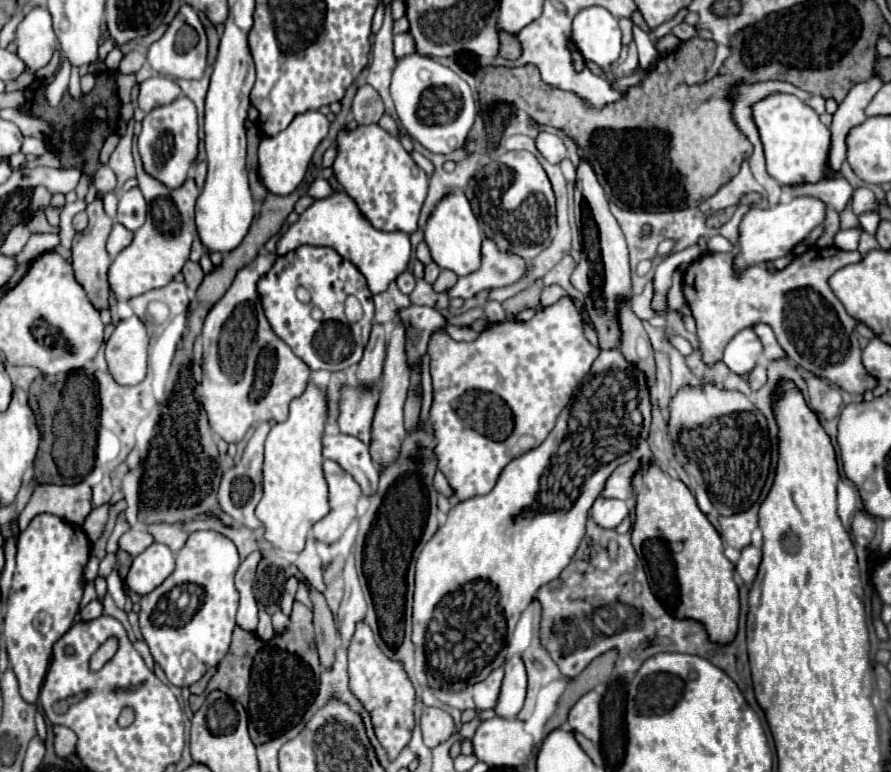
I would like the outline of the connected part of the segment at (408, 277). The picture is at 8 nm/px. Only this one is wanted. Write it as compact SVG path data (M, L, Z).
M409 271L401 273L401 275L397 277L397 285L399 285L399 289L401 289L403 293L411 295L413 289L415 289L415 277L413 277L413 273L409 273Z

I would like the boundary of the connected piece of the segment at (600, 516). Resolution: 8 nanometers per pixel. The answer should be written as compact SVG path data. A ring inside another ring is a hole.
M597 497L591 507L593 521L603 529L615 529L629 515L629 503L621 499Z

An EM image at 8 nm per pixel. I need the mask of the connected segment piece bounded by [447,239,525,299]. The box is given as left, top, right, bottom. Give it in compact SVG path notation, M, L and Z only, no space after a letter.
M487 239L483 243L483 265L479 271L459 277L459 281L447 291L449 299L461 297L461 299L471 299L475 293L483 289L497 289L497 287L507 287L513 285L515 281L521 279L525 271L525 259L501 253L497 245Z

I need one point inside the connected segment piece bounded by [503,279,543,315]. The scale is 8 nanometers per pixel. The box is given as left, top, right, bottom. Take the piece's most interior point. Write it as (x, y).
(528, 298)

